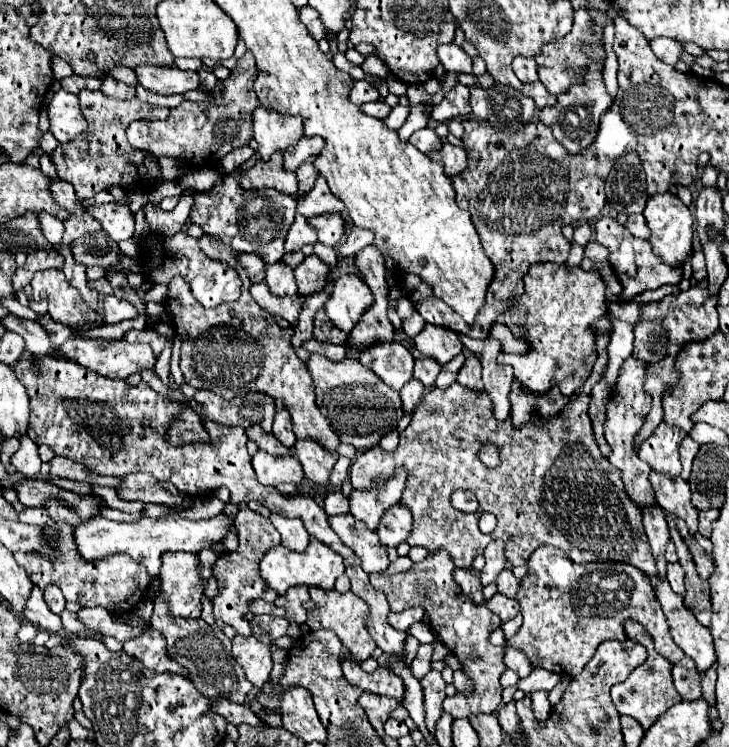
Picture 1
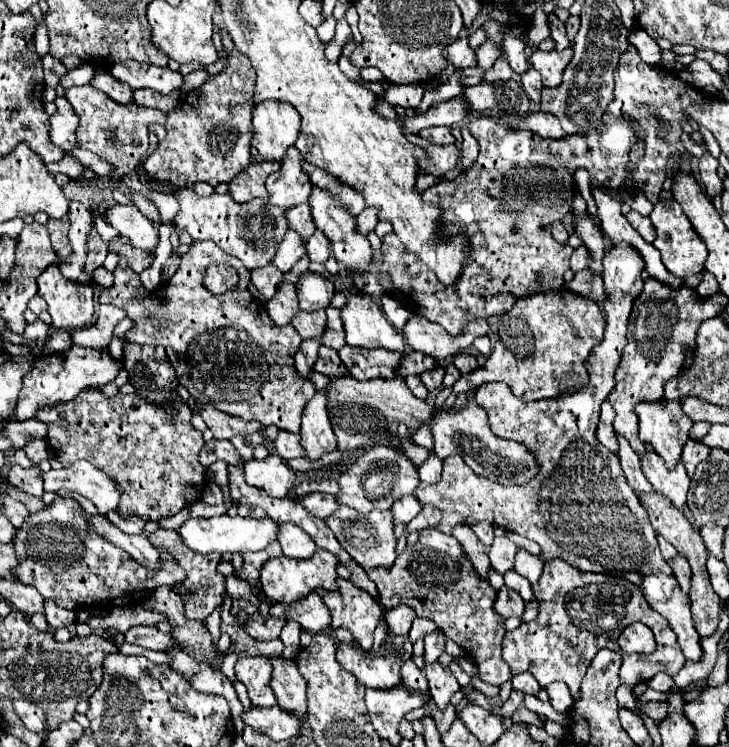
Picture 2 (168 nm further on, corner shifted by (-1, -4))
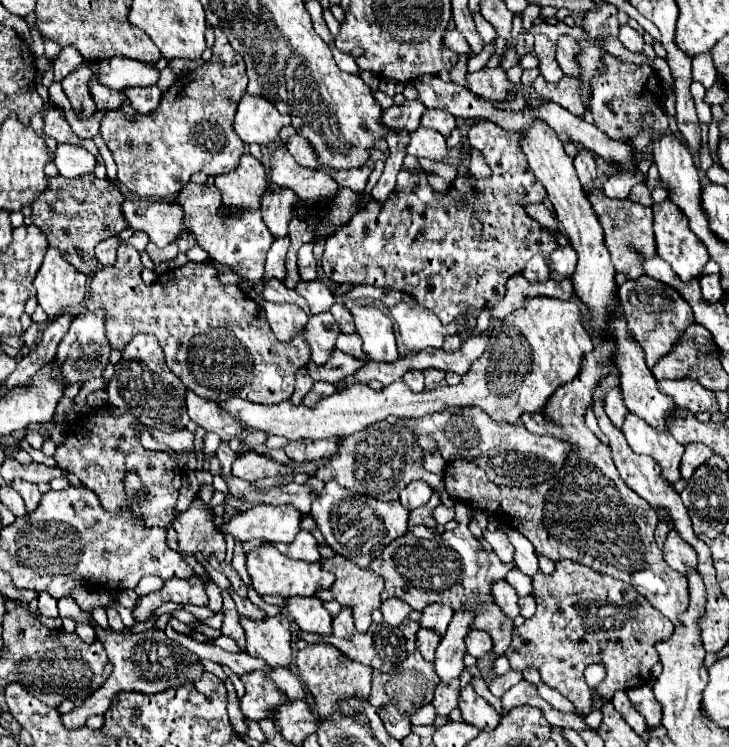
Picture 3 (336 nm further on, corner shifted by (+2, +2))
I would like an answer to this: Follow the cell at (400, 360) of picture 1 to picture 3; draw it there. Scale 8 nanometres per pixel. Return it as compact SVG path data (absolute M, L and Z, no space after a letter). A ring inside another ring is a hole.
M356 333L354 335L340 335L338 341L336 341L336 347L342 353L348 353L348 355L352 355L356 359L364 359L366 361L366 355L364 355L364 351L360 347L360 335L356 335Z

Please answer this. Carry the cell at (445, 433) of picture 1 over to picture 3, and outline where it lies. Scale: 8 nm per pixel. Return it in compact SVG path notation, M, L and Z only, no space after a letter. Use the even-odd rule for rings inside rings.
M608 339L598 341L594 351L584 355L580 375L574 381L570 381L568 385L560 387L550 397L544 413L522 415L522 423L526 425L526 429L530 433L552 435L556 439L568 439L574 445L574 453L570 455L570 461L560 471L560 475L556 475L554 479L550 479L542 485L534 485L534 487L500 487L486 477L484 469L476 467L472 461L458 459L458 461L446 463L444 483L446 483L446 491L450 493L452 499L456 499L456 501L460 499L464 505L468 505L474 511L480 509L488 515L492 513L498 521L502 521L504 525L522 533L534 545L536 555L544 555L544 557L552 559L554 563L558 563L562 559L570 559L570 561L582 563L598 573L626 581L642 597L646 597L654 609L658 609L674 625L678 625L680 623L678 613L686 611L686 607L688 607L688 583L682 573L674 571L662 559L662 551L658 549L658 545L654 541L654 529L658 523L658 515L656 515L656 511L652 511L652 507L648 507L648 503L644 503L644 499L640 499L632 489L626 487L626 483L620 479L620 473L616 471L616 465L612 463L610 447L604 445L596 435L592 435L592 431L588 431L588 427L584 423L584 413L592 403L592 391L610 371L610 367L606 363L612 361L614 351L616 351L616 345L612 341L608 341ZM544 417L550 417L554 421L554 425L550 425Z

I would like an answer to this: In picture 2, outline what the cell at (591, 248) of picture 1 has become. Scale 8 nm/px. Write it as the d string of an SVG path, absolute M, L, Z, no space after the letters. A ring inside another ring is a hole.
M583 245L577 247L571 255L571 271L577 273L581 269L589 269L589 261L591 261L591 251L583 249Z

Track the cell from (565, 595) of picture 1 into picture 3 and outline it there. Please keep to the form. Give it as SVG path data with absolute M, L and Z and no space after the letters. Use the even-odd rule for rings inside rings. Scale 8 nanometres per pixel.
M574 561L556 563L556 571L552 575L536 573L534 581L534 599L538 609L534 617L526 619L518 631L512 633L512 643L506 651L506 657L516 671L524 671L526 667L536 667L540 671L542 681L566 697L574 705L574 713L586 717L594 709L594 695L602 699L612 699L618 689L632 689L650 681L652 667L658 663L658 653L654 649L656 641L668 639L672 635L674 625L656 611L640 593L632 589L632 585L612 579L608 575L600 575L590 567L584 567ZM592 663L602 663L606 667L606 677L602 681L602 689L590 689L584 679L584 669Z

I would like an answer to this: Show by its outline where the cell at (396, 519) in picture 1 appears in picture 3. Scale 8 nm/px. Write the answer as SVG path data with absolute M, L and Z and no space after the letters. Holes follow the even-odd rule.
M412 481L412 483L408 483L404 487L404 491L400 491L400 503L408 511L412 511L412 509L422 507L424 503L428 503L430 495L432 495L432 487L428 483L424 483L424 481Z

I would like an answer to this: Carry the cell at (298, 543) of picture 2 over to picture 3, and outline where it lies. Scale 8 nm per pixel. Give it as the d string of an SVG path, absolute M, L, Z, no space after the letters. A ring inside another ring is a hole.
M304 529L296 535L296 539L292 543L288 543L288 545L276 543L274 547L290 559L300 559L300 561L308 561L308 563L316 563L322 559L318 553L318 541L314 539L314 535L310 531L304 531Z

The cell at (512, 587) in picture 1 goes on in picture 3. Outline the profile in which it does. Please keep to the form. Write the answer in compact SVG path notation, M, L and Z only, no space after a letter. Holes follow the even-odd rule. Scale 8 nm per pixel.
M512 569L512 571L506 575L506 581L516 589L518 597L532 595L532 579L530 579L528 575L524 575L520 569Z

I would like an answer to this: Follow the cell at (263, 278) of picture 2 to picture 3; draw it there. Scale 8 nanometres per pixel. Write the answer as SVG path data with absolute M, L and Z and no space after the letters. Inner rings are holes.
M270 279L264 287L264 299L272 301L272 303L296 303L300 309L306 311L306 315L310 317L312 313L308 311L308 303L304 303L304 297L296 295L294 289L286 289L284 283L280 283L278 279Z

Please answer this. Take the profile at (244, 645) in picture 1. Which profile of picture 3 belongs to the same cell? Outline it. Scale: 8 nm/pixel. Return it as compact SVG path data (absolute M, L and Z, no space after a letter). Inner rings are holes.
M260 671L246 673L242 677L246 685L246 695L240 699L242 715L250 721L262 721L262 719L272 719L276 707L280 707L284 695L280 689L268 681Z

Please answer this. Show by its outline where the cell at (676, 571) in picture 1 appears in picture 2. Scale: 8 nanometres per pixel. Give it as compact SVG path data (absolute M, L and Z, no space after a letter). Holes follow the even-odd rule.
M677 555L675 559L671 559L669 567L673 569L679 587L683 587L685 593L687 593L689 591L689 581L691 581L691 567L689 567L689 563L681 555Z

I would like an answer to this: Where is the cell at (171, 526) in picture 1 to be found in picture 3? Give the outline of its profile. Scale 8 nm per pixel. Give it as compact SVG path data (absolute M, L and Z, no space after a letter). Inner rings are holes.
M254 505L246 513L234 515L220 531L228 531L240 541L262 537L270 543L292 543L300 531L300 517L302 513L292 505Z

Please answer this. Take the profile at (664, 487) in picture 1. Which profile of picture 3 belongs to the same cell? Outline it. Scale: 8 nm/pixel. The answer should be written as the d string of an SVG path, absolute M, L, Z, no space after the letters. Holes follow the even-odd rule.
M628 413L624 417L622 433L634 453L646 453L658 461L658 465L662 467L662 475L670 483L676 483L680 479L678 467L684 447L668 431L652 431L652 427L644 423L644 419Z

